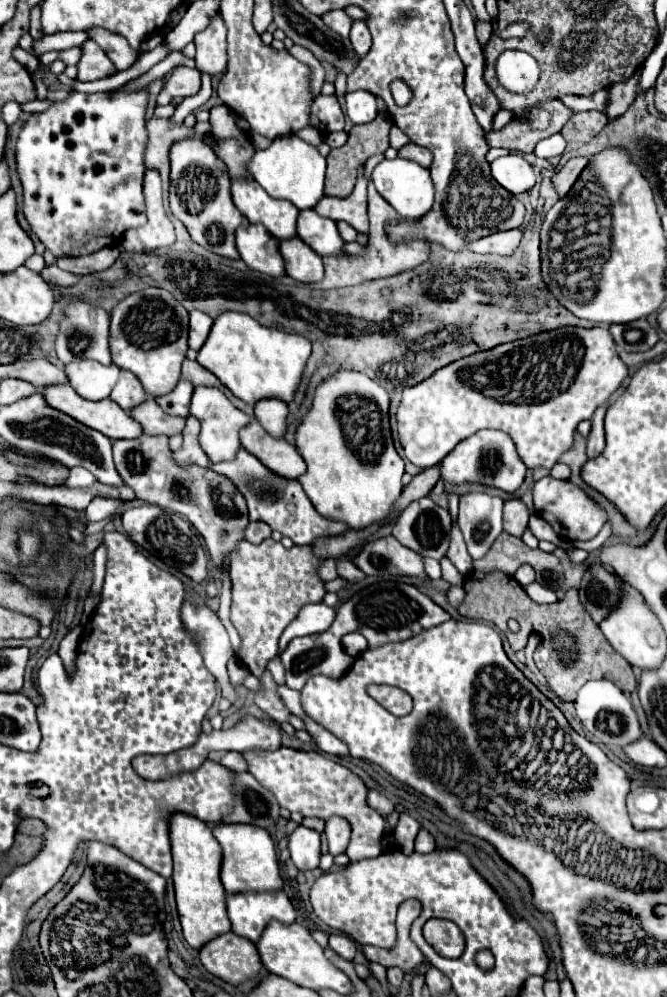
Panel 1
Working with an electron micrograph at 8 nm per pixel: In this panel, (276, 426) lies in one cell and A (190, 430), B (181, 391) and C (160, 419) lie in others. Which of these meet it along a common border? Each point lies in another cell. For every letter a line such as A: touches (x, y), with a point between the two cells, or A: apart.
A: apart
B: apart
C: apart

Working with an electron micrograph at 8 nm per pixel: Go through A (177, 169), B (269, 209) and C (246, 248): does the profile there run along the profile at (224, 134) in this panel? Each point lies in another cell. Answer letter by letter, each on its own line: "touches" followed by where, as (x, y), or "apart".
A: touches (221, 160)
B: touches (241, 177)
C: apart

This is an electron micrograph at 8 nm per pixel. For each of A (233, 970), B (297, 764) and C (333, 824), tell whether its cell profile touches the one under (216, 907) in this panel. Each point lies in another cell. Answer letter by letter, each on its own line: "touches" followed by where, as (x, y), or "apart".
A: touches (214, 938)
B: apart
C: apart

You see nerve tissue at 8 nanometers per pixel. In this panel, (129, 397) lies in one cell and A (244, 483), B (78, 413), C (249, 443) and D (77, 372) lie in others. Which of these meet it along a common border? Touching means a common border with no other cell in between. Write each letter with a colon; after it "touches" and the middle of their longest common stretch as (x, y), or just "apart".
A: apart
B: touches (117, 403)
C: apart
D: touches (115, 383)

